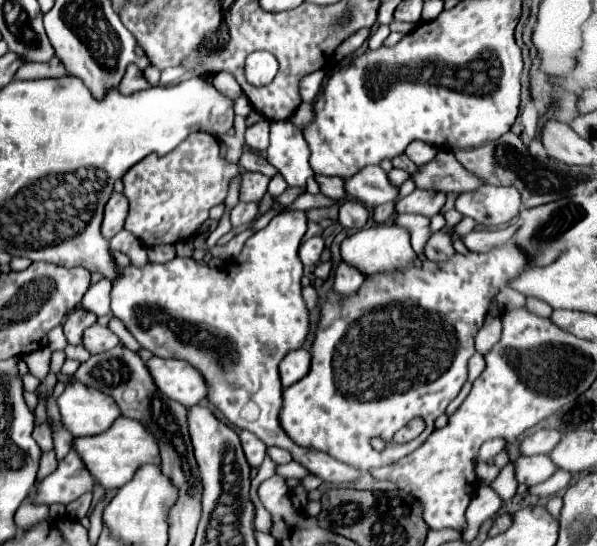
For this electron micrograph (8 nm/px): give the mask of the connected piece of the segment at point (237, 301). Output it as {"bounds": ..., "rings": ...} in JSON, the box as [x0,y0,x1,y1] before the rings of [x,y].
{"bounds":[110,210,362,484],"rings":[[[288,210],[288,212],[282,212],[282,214],[274,216],[266,228],[258,230],[252,238],[248,238],[246,244],[244,244],[246,248],[242,248],[239,256],[234,262],[230,262],[224,270],[222,270],[222,268],[214,270],[214,268],[210,268],[210,266],[204,264],[204,262],[202,262],[202,264],[200,264],[200,262],[194,262],[192,258],[174,258],[174,260],[166,262],[166,264],[149,262],[144,268],[126,266],[126,268],[122,270],[122,276],[120,276],[120,278],[114,282],[114,286],[112,286],[112,294],[110,294],[110,296],[112,296],[112,314],[114,314],[116,318],[120,318],[120,320],[126,324],[126,328],[132,332],[132,336],[142,344],[142,348],[150,350],[154,356],[160,356],[160,358],[180,358],[180,360],[186,360],[186,362],[190,362],[192,366],[196,366],[196,368],[204,374],[204,378],[206,378],[206,382],[208,382],[208,388],[210,388],[208,400],[210,400],[234,426],[238,426],[240,430],[248,430],[248,432],[256,434],[266,446],[280,446],[280,448],[290,450],[290,452],[292,452],[292,458],[294,458],[296,462],[300,462],[302,466],[306,466],[306,468],[310,470],[310,474],[316,474],[316,476],[322,478],[324,482],[334,482],[334,484],[356,482],[356,480],[362,476],[360,470],[356,470],[354,466],[350,466],[350,464],[346,464],[346,462],[340,462],[340,460],[336,460],[336,458],[332,458],[332,456],[328,456],[328,454],[324,454],[324,452],[320,452],[320,450],[308,450],[308,448],[302,448],[302,446],[292,444],[292,440],[284,434],[284,430],[282,430],[280,424],[278,424],[278,412],[280,412],[280,406],[282,406],[282,384],[280,384],[280,378],[278,378],[278,364],[284,360],[284,356],[286,356],[288,352],[302,348],[304,342],[306,342],[306,338],[308,338],[308,332],[310,332],[310,312],[308,312],[306,302],[304,302],[304,298],[302,298],[302,282],[300,282],[300,280],[302,280],[302,264],[300,264],[300,260],[298,260],[298,246],[300,246],[300,240],[302,240],[302,236],[304,236],[304,232],[306,232],[306,212],[302,212],[302,210]]]}

